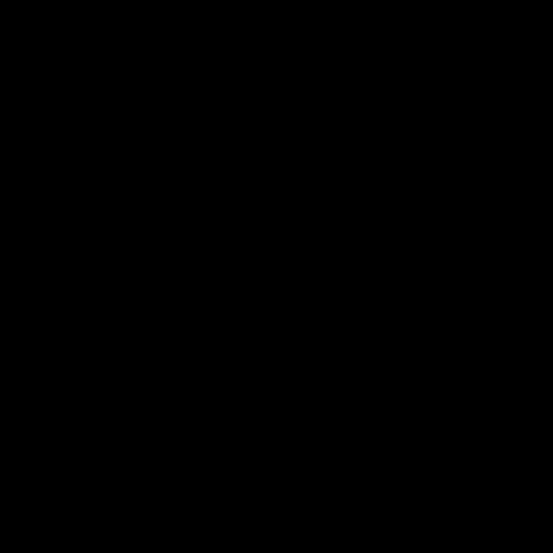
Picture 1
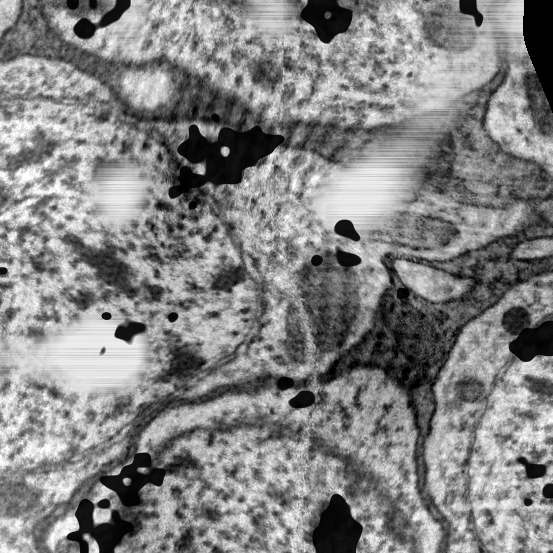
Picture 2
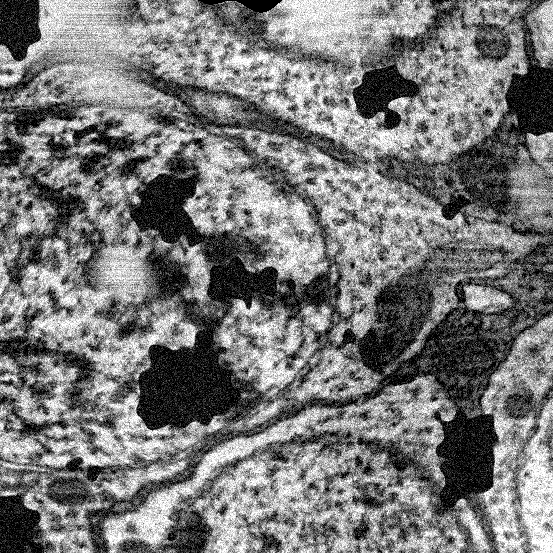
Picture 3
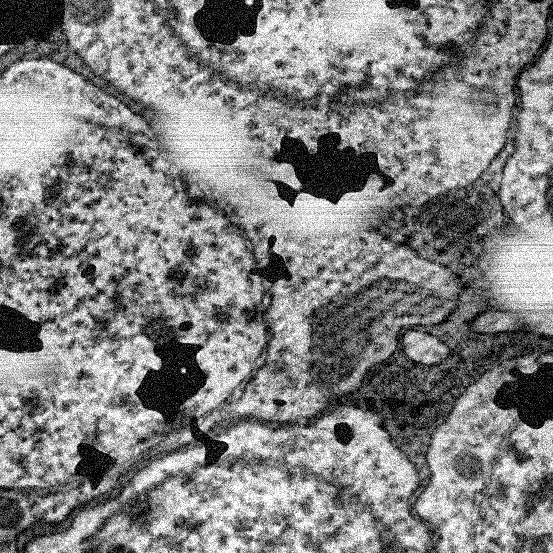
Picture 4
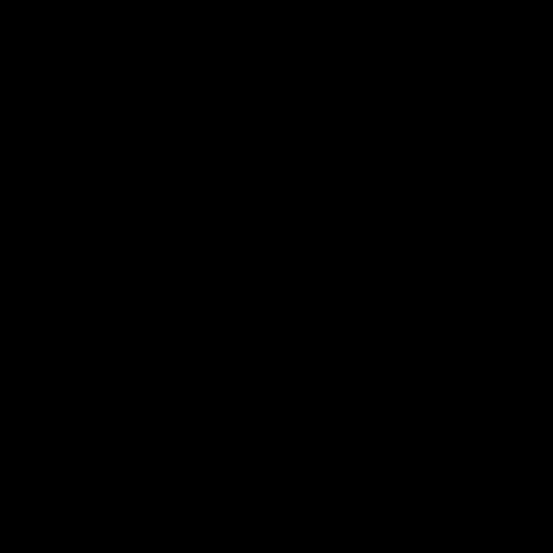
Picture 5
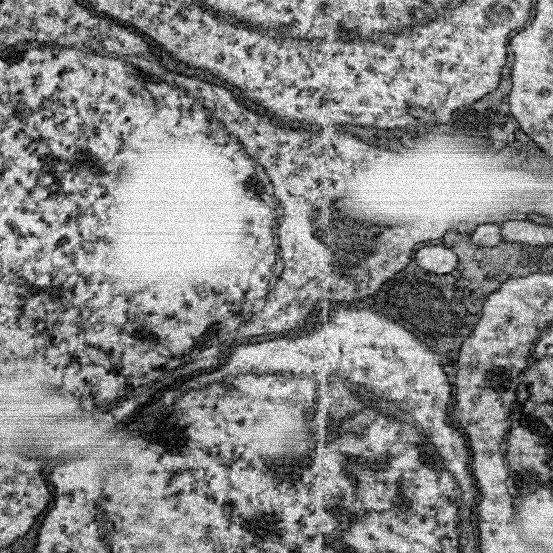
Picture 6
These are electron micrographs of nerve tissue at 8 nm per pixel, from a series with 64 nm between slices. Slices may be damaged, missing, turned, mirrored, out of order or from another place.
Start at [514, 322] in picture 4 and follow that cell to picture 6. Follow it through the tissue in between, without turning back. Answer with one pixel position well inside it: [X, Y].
[489, 235]

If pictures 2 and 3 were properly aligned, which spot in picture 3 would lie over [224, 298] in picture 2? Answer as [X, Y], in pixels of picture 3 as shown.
[294, 323]

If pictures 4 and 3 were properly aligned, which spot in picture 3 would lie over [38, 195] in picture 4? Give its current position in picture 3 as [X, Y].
[76, 172]

